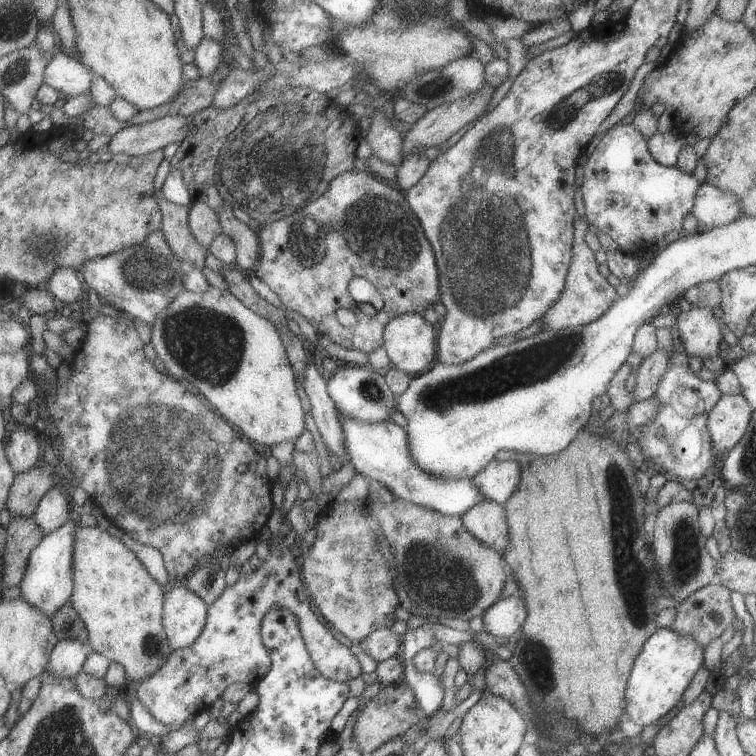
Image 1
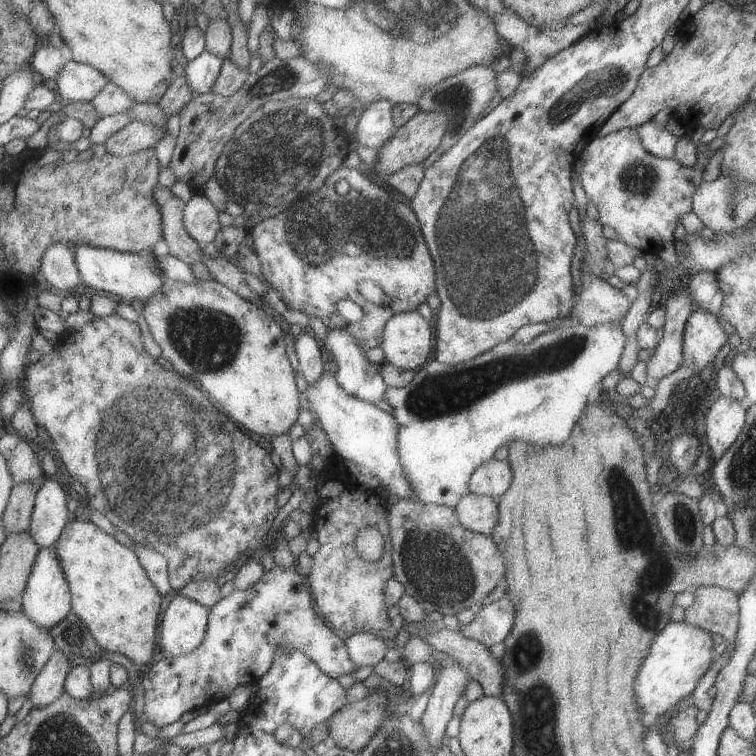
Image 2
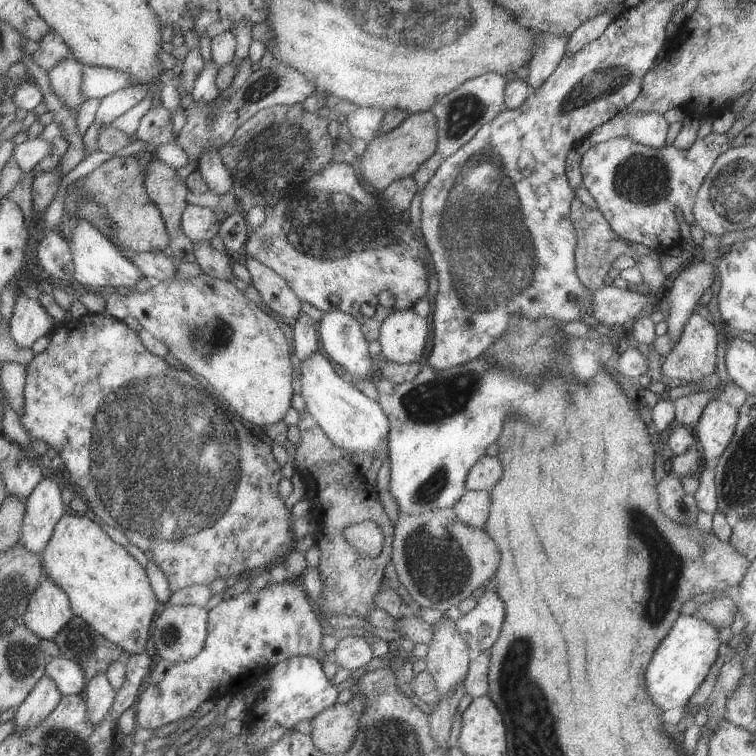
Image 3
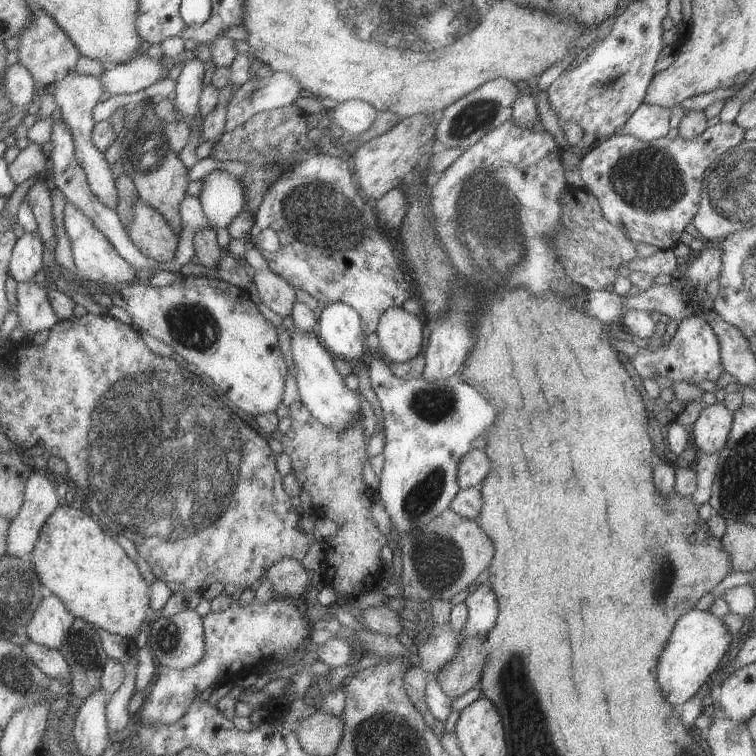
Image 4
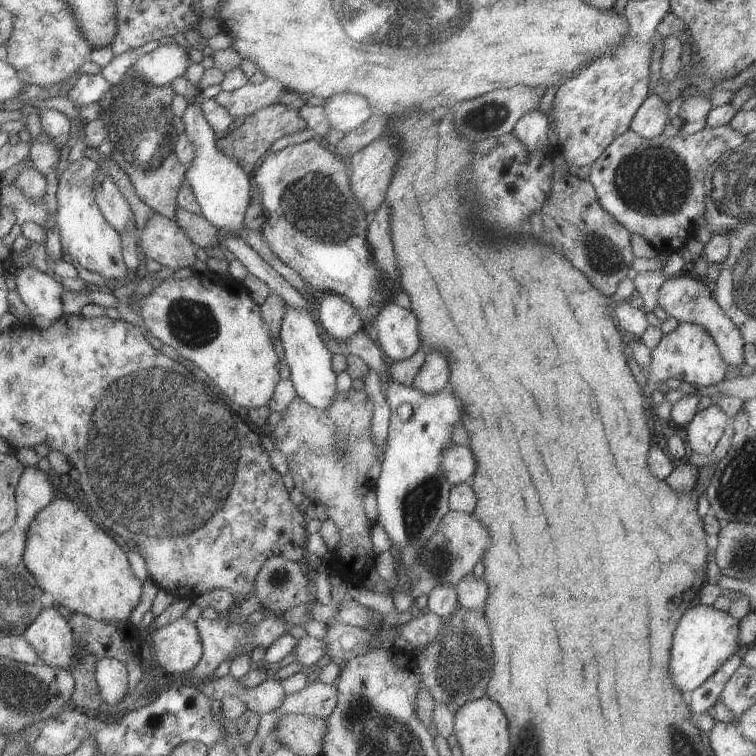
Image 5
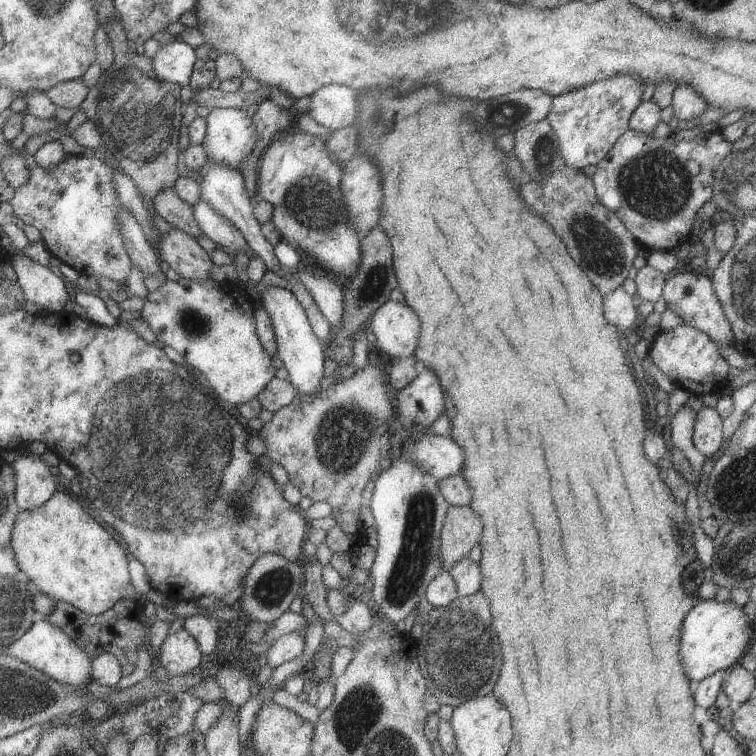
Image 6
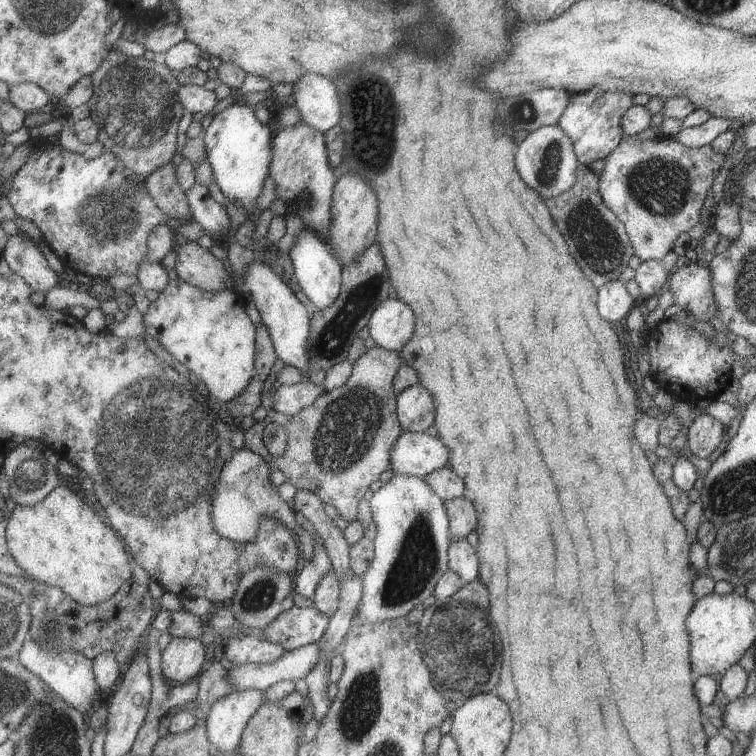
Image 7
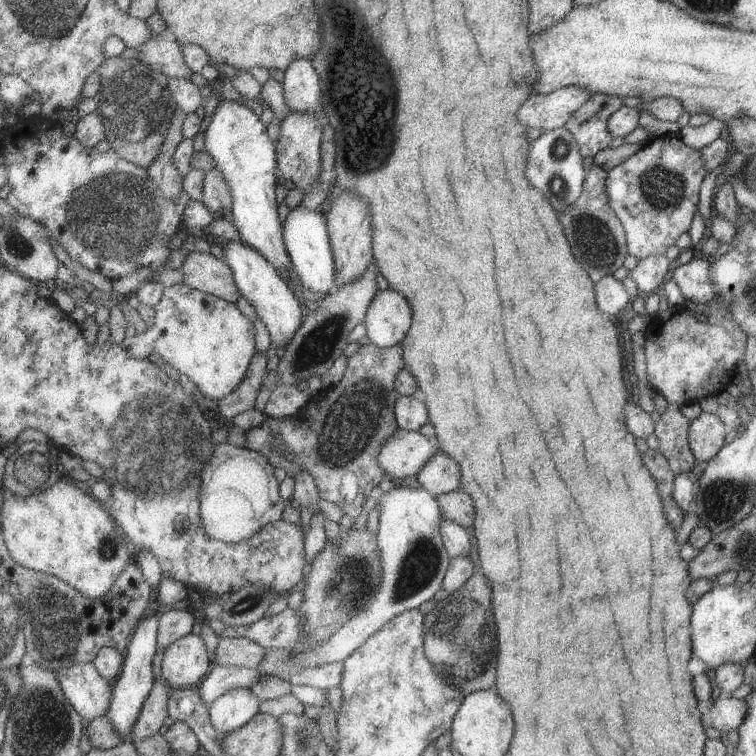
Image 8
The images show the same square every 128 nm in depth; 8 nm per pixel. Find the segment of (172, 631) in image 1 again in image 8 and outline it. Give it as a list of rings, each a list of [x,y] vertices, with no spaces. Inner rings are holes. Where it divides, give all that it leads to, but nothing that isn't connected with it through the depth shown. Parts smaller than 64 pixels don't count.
[[[190,633],[166,648],[161,668],[165,682],[177,689],[198,686],[213,665],[201,635]]]

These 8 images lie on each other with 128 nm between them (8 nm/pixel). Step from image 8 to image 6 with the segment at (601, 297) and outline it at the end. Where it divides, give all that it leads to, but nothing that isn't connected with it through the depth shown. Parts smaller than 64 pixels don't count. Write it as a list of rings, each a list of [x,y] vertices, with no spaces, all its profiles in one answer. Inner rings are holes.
[[[621,286],[612,290],[604,302],[604,316],[610,324],[618,328],[636,328],[642,325],[642,319],[637,311],[637,298],[630,295]]]

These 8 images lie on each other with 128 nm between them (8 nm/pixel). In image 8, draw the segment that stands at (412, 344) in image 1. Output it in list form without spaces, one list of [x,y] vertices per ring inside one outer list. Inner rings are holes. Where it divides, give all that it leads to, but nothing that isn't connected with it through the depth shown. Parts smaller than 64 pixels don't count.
[[[379,289],[372,296],[363,324],[372,343],[390,348],[406,338],[412,326],[412,308],[402,294]]]

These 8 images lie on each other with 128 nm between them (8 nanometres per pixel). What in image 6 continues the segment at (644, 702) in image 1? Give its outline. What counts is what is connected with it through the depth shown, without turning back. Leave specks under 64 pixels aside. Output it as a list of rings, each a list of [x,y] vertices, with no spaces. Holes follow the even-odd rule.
[[[715,598],[701,600],[682,622],[680,638],[680,658],[682,670],[688,680],[702,680],[719,670],[731,669],[740,662],[752,644],[752,622],[744,614],[744,608],[728,602],[718,602]]]

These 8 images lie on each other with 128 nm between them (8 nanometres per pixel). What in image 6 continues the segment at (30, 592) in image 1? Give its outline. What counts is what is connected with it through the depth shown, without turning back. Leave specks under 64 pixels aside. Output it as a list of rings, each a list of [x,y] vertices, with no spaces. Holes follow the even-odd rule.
[[[39,616],[31,625],[30,630],[27,630],[22,638],[5,647],[2,654],[18,658],[18,660],[30,664],[38,672],[48,674],[50,678],[54,678],[56,682],[66,684],[66,686],[85,687],[93,680],[91,658],[88,658],[88,655],[79,646],[76,646],[76,642],[68,634],[64,634],[60,628],[54,628],[54,625],[50,624],[45,616]]]

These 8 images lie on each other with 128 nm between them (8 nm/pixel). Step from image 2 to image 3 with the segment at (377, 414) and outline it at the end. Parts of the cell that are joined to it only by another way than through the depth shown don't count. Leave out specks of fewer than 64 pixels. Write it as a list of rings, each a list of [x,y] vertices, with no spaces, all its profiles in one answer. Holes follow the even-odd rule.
[[[322,350],[314,352],[310,358],[301,360],[300,382],[302,384],[301,395],[305,400],[307,410],[314,417],[314,420],[320,425],[320,428],[328,435],[328,438],[342,450],[346,452],[370,452],[375,457],[378,454],[378,448],[388,440],[390,432],[390,423],[380,404],[370,399],[366,394],[358,390],[347,377],[340,377],[334,371],[332,360],[322,354]]]

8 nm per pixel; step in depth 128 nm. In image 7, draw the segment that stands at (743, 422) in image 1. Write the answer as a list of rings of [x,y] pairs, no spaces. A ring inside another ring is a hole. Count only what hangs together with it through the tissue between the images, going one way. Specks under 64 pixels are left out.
[[[708,413],[694,418],[688,432],[688,449],[694,456],[707,458],[720,446],[724,425]]]

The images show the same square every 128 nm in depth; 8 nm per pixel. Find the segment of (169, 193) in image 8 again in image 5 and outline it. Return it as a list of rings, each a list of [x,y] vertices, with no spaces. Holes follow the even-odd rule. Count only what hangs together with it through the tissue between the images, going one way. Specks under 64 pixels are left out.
[[[176,206],[175,220],[188,235],[188,238],[201,250],[220,245],[217,228],[202,214],[192,214]]]

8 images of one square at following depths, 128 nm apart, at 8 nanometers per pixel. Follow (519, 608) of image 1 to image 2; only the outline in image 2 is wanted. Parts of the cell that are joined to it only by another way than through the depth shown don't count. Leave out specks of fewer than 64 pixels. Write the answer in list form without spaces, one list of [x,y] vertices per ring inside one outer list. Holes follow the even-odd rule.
[[[502,598],[498,602],[484,606],[470,624],[462,624],[460,632],[468,639],[475,639],[486,647],[504,641],[514,624],[514,604],[510,598]]]

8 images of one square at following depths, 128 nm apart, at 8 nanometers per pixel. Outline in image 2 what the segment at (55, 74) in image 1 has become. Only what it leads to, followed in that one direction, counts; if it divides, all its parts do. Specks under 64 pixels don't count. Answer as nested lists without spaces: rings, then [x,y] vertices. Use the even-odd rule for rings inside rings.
[[[68,61],[55,79],[58,84],[59,98],[64,102],[92,101],[109,82],[104,74],[85,63]]]

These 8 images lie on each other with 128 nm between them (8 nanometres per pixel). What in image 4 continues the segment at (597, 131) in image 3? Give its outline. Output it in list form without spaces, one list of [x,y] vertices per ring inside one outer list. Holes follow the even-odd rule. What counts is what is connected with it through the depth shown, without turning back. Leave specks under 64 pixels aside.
[[[642,103],[616,135],[632,134],[644,141],[664,137],[671,129],[670,118],[673,109],[674,107],[662,108],[656,104]]]

